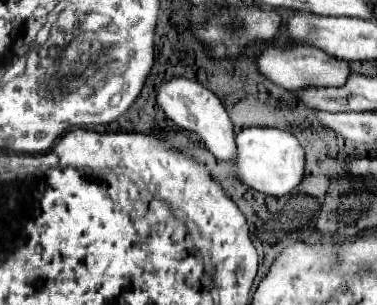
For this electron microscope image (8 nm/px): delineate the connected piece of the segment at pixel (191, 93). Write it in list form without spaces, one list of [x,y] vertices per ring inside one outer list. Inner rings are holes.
[[[173,78],[171,82],[165,82],[159,88],[157,104],[165,110],[167,118],[171,118],[179,128],[189,130],[189,132],[197,132],[217,160],[231,162],[235,158],[233,124],[231,124],[223,104],[221,104],[221,100],[211,90],[207,90],[199,82],[191,82],[187,78]]]

